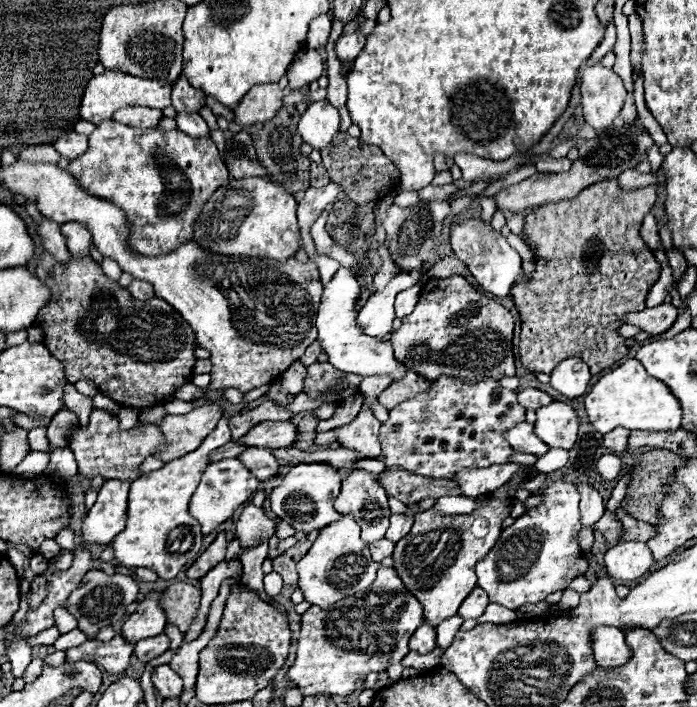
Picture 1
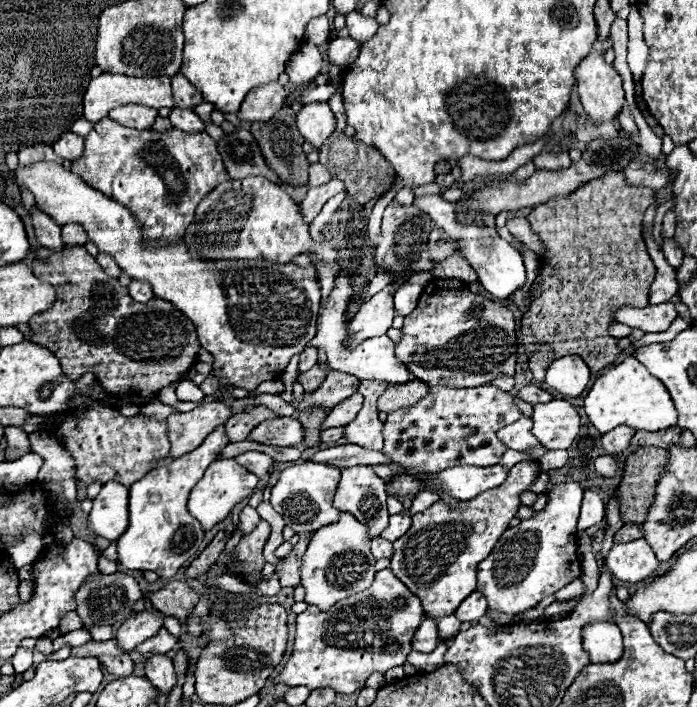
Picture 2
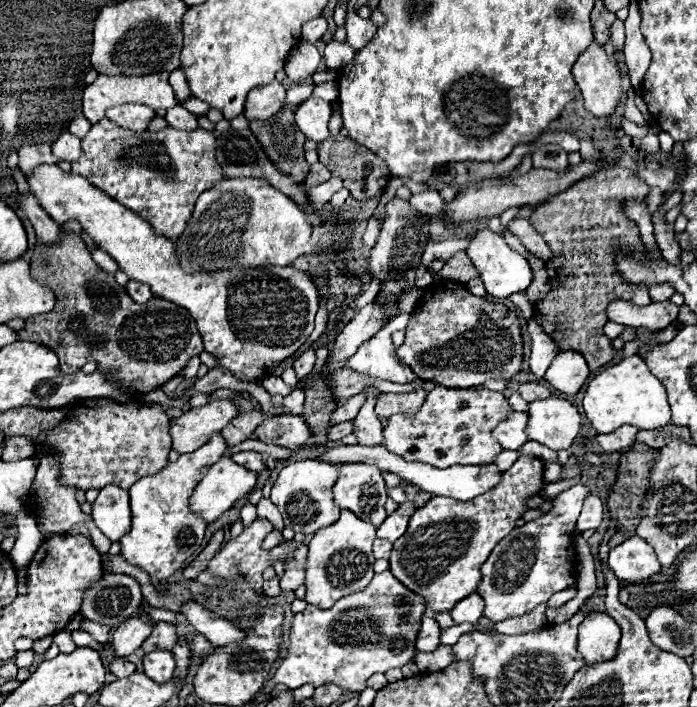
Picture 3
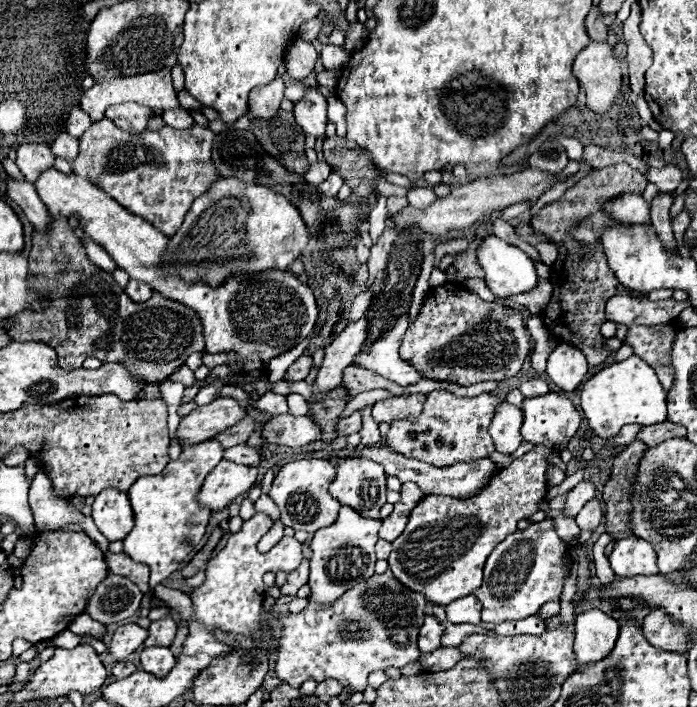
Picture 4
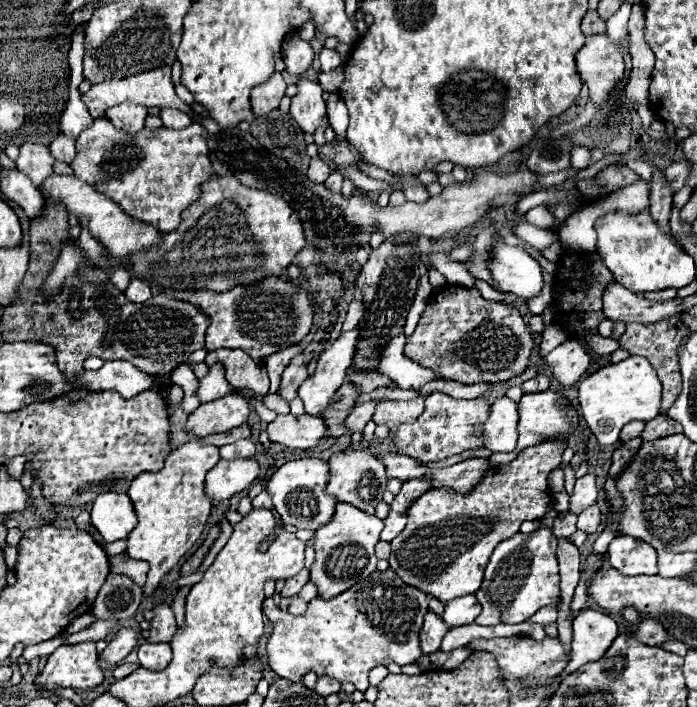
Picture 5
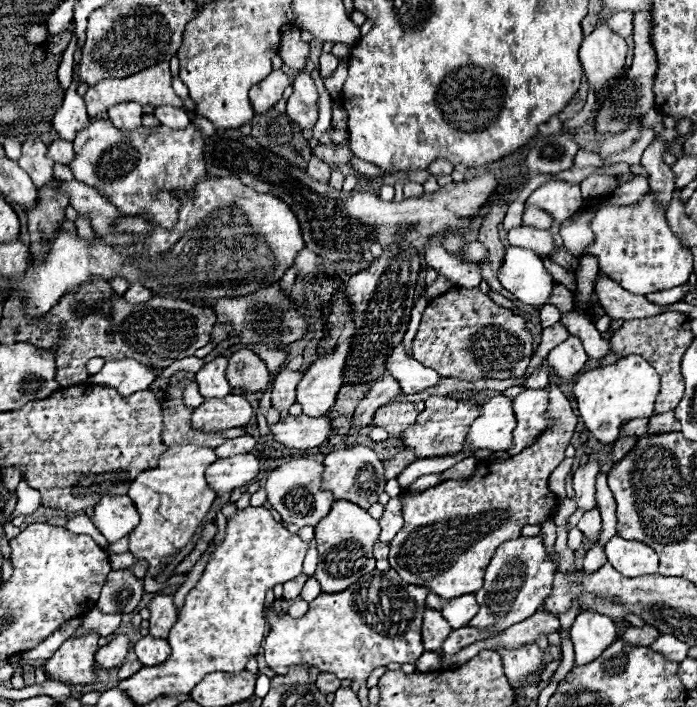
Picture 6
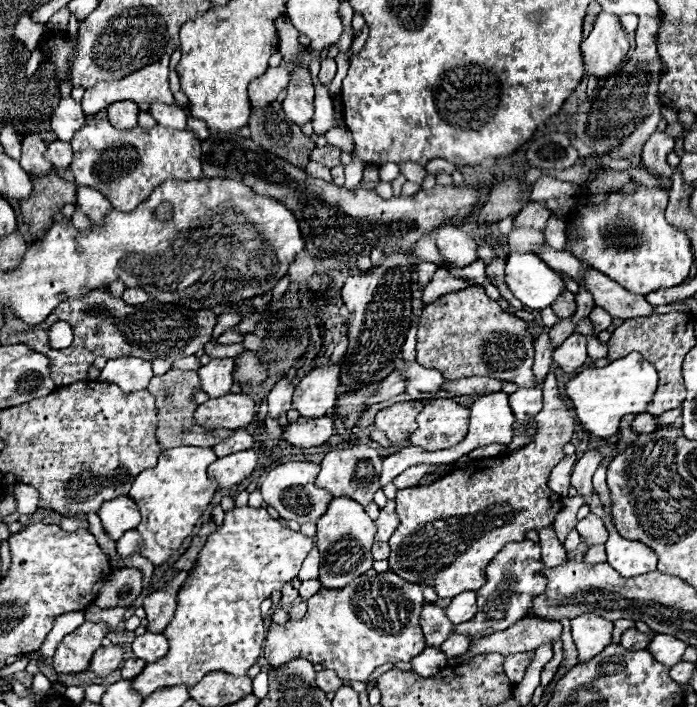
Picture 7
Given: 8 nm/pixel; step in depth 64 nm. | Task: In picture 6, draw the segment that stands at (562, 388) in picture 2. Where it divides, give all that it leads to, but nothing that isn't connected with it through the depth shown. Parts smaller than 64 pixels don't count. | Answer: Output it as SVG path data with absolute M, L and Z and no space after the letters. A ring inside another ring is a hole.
M570 336L568 340L552 348L546 360L554 374L558 374L564 382L572 382L588 362L588 354L584 352L580 338Z

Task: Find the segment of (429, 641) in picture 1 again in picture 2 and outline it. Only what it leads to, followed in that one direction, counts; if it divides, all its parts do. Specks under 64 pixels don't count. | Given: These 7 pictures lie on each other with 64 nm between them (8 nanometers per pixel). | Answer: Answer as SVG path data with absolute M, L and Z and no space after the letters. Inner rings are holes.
M424 618L424 622L418 626L414 638L412 638L412 650L418 652L432 652L438 646L438 630L436 622L430 618Z

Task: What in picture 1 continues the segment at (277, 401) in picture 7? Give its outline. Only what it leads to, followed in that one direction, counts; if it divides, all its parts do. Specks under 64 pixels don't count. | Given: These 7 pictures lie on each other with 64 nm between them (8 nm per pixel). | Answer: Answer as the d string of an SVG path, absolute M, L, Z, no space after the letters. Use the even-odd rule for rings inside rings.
M314 340L312 342L312 346L304 352L304 356L300 358L300 362L304 364L304 366L310 366L310 364L314 364L316 362L316 358L318 358L318 354L322 352L322 346L320 346L320 342L318 340Z

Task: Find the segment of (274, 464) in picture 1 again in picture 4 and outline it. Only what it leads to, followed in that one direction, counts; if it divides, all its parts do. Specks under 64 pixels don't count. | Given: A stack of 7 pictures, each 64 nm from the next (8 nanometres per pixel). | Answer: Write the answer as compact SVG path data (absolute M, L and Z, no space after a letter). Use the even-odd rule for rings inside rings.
M238 444L238 446L232 446L232 448L226 448L224 450L224 458L226 460L232 460L232 462L242 462L244 466L258 466L260 464L260 454L258 450L254 450L252 446L246 446L246 444Z

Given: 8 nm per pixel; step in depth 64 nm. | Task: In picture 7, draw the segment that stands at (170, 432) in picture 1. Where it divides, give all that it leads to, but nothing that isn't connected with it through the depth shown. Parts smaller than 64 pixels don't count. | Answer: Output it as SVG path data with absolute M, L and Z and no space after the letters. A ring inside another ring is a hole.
M226 394L222 398L210 398L204 404L198 406L198 410L194 412L194 422L198 422L204 428L230 428L230 430L238 430L238 428L246 428L256 416L256 404L248 394Z

